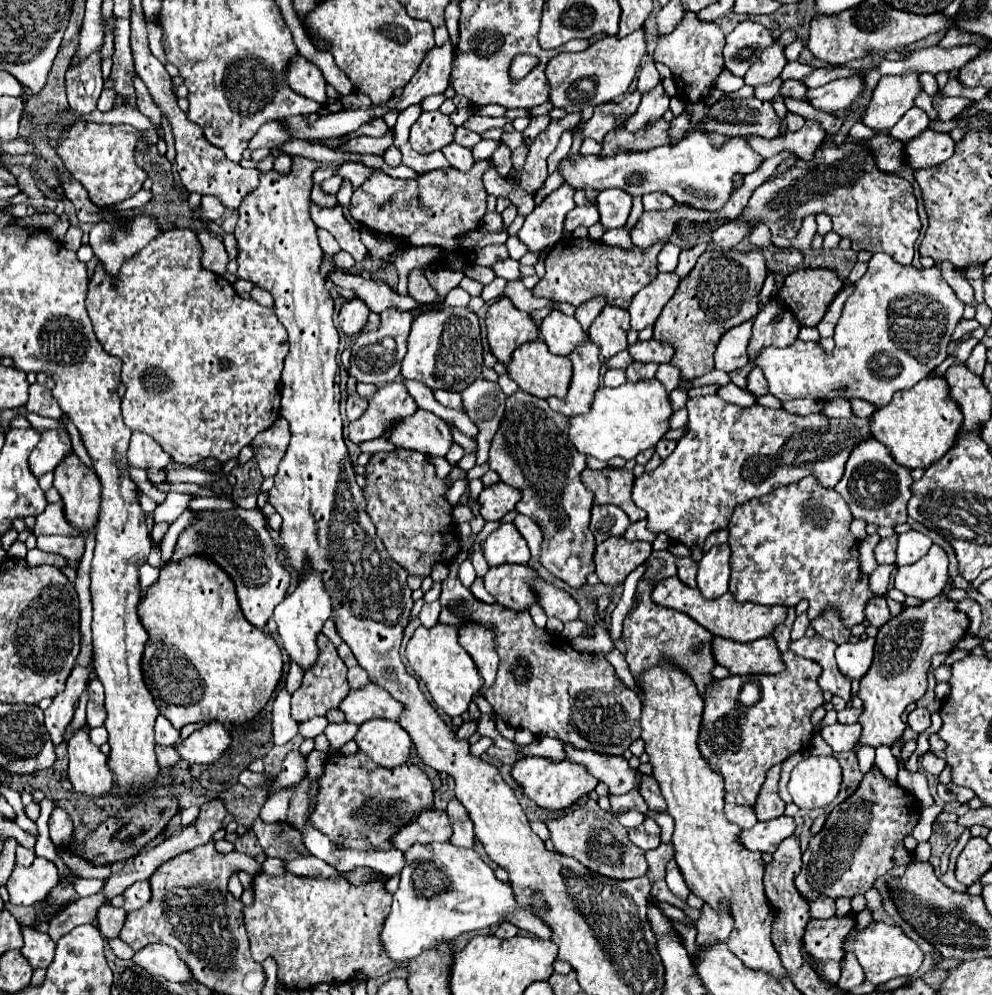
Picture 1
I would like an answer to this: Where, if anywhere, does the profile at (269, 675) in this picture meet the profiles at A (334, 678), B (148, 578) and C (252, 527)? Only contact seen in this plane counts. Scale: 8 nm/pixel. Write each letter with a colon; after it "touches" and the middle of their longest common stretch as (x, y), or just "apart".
A: apart
B: touches (157, 580)
C: touches (231, 582)

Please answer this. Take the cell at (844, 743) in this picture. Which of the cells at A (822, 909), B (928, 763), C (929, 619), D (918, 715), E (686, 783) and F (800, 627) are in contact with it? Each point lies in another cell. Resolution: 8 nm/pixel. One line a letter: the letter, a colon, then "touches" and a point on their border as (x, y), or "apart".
A: apart
B: apart
C: touches (859, 735)
D: apart
E: apart
F: apart

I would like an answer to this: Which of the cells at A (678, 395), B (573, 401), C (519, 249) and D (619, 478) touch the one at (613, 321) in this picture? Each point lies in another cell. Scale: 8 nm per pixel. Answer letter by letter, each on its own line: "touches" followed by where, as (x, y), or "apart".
A: apart
B: touches (598, 349)
C: apart
D: apart

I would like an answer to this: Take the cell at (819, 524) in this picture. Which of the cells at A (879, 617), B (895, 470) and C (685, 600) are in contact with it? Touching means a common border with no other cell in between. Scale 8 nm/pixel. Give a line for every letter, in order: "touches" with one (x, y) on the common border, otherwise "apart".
A: touches (866, 604)
B: touches (845, 501)
C: touches (755, 602)

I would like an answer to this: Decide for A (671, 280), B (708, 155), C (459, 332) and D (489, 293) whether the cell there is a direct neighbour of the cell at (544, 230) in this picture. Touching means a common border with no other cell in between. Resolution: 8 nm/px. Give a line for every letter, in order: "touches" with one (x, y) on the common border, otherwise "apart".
A: apart
B: touches (570, 185)
C: apart
D: apart

